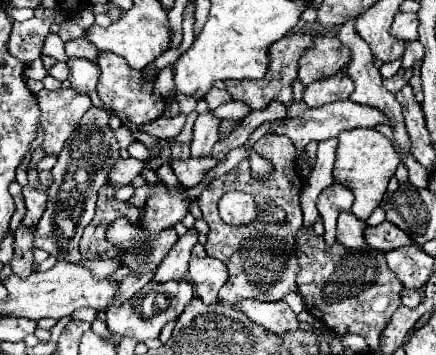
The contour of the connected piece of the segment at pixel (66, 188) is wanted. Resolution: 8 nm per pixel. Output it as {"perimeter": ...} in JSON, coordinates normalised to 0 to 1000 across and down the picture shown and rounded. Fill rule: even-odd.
{"perimeter":[[[209,307],[218,324],[190,324],[181,358],[163,375],[163,392],[144,408],[140,448],[122,470],[122,521],[108,538],[108,589],[85,634],[80,696],[108,707],[126,730],[181,741],[181,673],[190,645],[218,611],[218,561],[227,527],[245,510],[255,487],[255,459],[273,448],[273,403],[259,363],[250,358],[255,313]]]}

